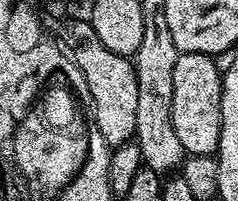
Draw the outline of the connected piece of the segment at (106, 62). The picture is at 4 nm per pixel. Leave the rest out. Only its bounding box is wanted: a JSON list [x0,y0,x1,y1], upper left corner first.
[60,18,139,149]

